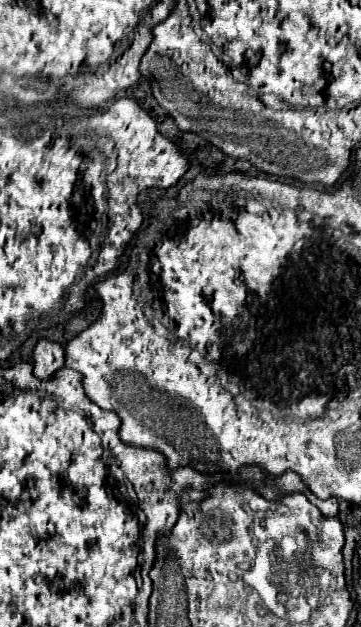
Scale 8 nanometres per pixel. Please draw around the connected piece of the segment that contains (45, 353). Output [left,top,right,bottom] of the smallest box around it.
[34,340,66,380]

